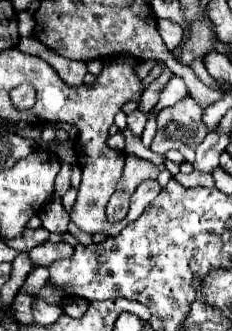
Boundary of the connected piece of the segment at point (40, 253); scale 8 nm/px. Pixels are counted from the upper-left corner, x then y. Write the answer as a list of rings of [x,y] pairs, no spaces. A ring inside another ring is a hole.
[[[42,243],[40,247],[34,247],[32,251],[28,251],[30,259],[34,265],[44,265],[48,267],[50,263],[54,263],[56,259],[64,259],[70,257],[74,253],[74,247],[68,243]]]

